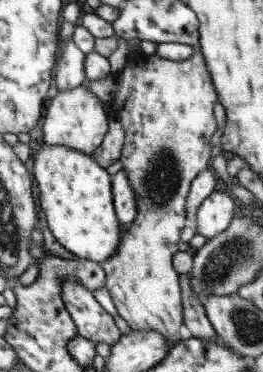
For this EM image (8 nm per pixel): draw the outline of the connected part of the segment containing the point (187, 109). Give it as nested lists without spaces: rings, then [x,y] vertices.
[[[199,46],[190,60],[168,60],[158,53],[138,55],[130,57],[120,71],[122,74],[115,76],[113,100],[120,104],[118,115],[120,124],[124,125],[126,138],[118,161],[134,190],[138,217],[121,238],[118,251],[102,262],[107,278],[106,287],[119,316],[126,320],[132,330],[158,329],[166,335],[168,348],[172,350],[187,336],[181,274],[175,268],[173,260],[180,252],[182,230],[188,225],[186,200],[190,184],[200,172],[206,170],[206,164],[210,160],[210,136],[216,130],[212,108],[216,104],[217,92],[214,92],[214,84],[210,82],[208,65]]]

